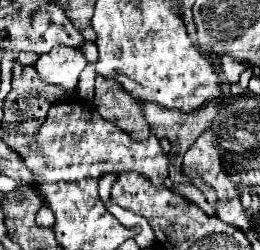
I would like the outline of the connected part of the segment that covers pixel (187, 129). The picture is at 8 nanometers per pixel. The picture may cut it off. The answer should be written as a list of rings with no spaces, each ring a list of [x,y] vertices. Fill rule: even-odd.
[[[138,100],[138,106],[142,108],[142,116],[148,122],[150,132],[158,138],[170,140],[172,158],[182,158],[188,146],[206,130],[206,126],[210,126],[214,112],[218,112],[218,106],[214,102],[206,102],[206,106],[190,114],[172,108],[164,110],[156,102]]]

